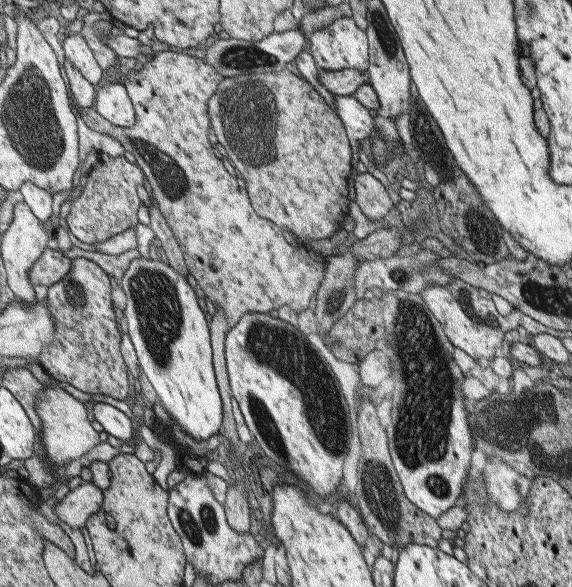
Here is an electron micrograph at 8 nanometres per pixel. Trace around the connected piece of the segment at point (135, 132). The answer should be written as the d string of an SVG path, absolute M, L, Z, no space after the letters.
M171 48L152 53L151 60L143 63L143 68L131 72L123 82L135 112L135 121L131 127L109 123L92 107L83 107L77 103L74 106L88 128L116 139L124 150L137 159L136 163L142 168L151 187L151 195L182 251L188 274L194 277L213 307L223 309L227 325L233 328L249 312L267 314L282 306L291 307L296 312L305 309L317 287L321 286L323 263L315 261L313 255L307 253L304 244L301 244L299 253L299 249L291 247L283 239L279 227L255 215L255 209L249 205L248 195L241 191L237 179L231 177L223 169L221 161L213 155L211 143L207 141L210 117L207 117L205 103L215 95L219 79L221 76L203 59L174 52Z

